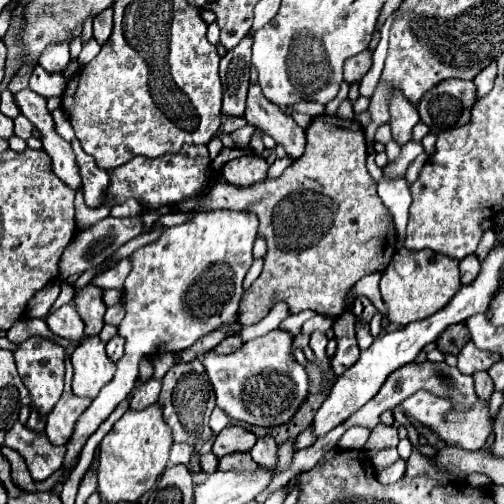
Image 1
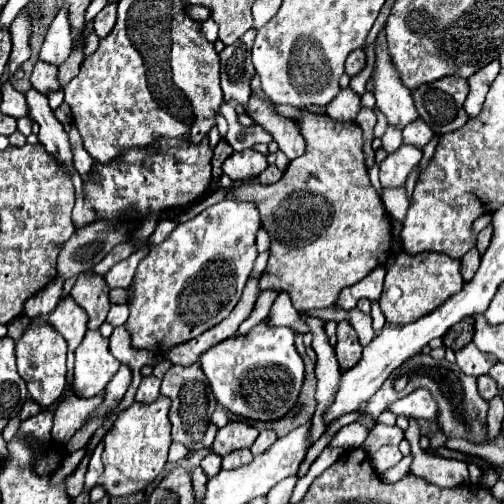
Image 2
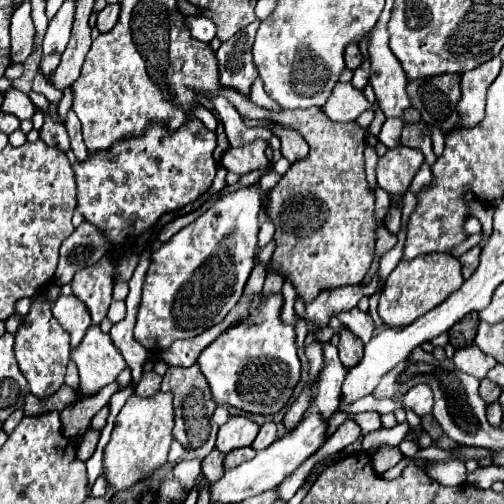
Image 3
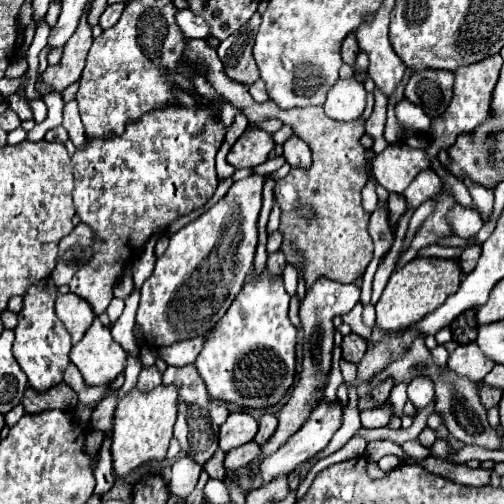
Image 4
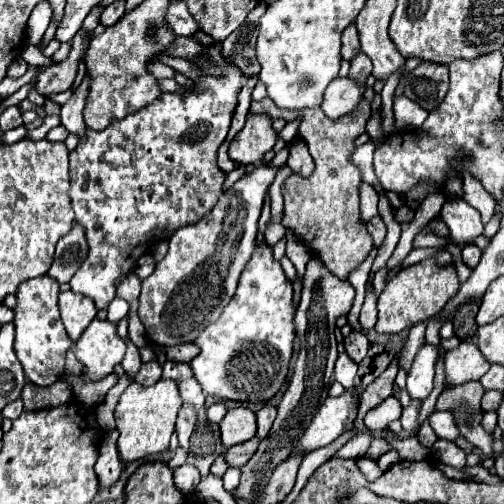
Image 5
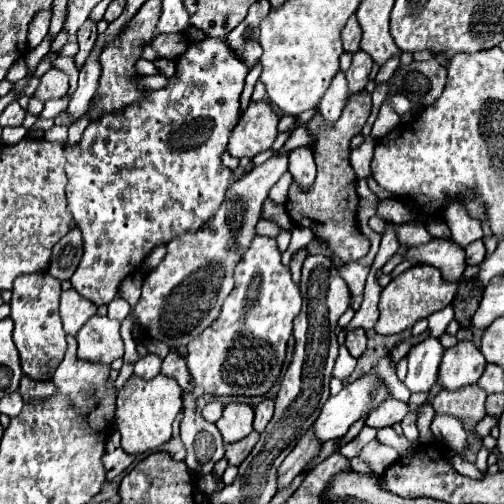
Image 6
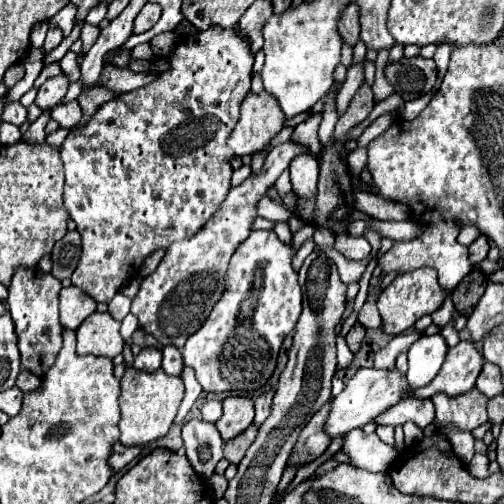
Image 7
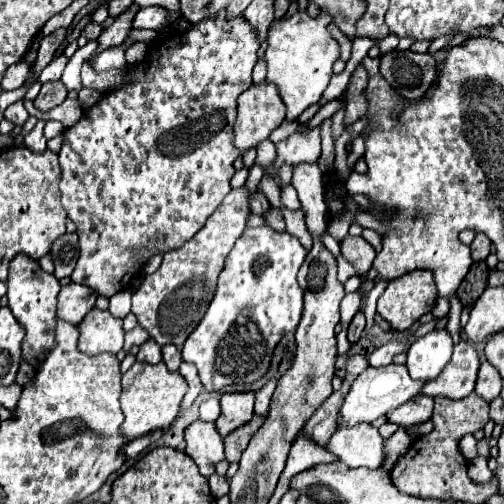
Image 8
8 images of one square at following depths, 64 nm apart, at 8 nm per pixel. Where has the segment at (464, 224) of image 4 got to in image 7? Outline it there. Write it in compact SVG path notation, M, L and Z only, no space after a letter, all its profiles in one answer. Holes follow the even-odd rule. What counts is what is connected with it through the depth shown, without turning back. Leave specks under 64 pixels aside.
M468 226L468 228L460 228L458 242L464 244L464 246L470 246L472 240L476 240L478 236L480 236L480 230L478 230L478 228L472 228L472 226Z

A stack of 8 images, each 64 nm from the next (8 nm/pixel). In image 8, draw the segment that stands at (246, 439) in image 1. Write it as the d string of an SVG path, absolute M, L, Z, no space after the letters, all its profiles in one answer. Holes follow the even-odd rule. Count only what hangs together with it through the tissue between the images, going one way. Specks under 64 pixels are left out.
M232 392L220 398L222 414L216 420L216 430L226 436L234 428L246 424L254 416L254 392Z

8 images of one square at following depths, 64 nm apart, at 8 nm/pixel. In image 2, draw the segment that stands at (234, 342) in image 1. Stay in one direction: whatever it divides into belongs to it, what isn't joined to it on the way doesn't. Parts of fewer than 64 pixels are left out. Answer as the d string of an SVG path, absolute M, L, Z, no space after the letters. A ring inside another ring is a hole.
M274 290L264 291L257 299L255 307L248 319L246 319L238 328L235 334L247 334L260 320L266 318L269 310L278 296L278 292Z

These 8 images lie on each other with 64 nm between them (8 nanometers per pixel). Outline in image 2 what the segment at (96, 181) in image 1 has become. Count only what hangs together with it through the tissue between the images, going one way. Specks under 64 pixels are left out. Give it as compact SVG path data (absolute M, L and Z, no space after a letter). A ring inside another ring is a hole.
M70 124L70 146L72 146L72 154L74 154L74 168L80 172L80 176L84 178L84 172L88 172L88 168L92 168L92 156L84 150L82 146L82 138L80 132L76 128L76 124Z

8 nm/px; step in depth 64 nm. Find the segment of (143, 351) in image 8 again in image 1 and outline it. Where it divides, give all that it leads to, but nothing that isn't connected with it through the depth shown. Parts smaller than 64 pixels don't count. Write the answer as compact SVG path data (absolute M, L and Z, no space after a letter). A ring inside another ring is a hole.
M150 378L150 380L142 382L142 386L134 392L130 408L134 408L134 410L146 408L146 406L158 402L158 394L160 394L160 382L154 380L154 378Z

